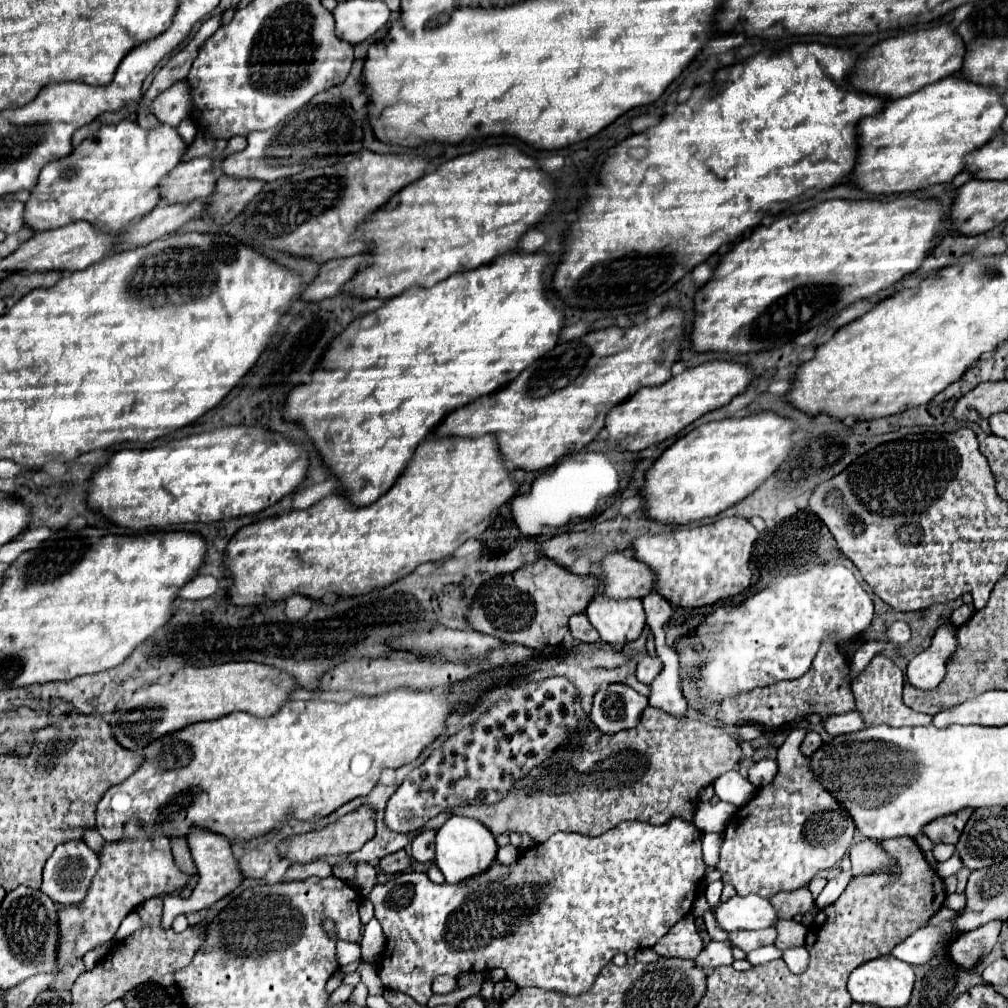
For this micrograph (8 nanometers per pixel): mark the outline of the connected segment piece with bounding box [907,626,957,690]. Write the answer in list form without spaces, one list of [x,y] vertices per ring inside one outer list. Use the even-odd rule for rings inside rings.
[[[941,626],[933,636],[931,646],[913,660],[909,660],[909,683],[922,690],[936,688],[945,677],[947,658],[955,652],[955,646],[957,640],[953,636],[953,628]]]

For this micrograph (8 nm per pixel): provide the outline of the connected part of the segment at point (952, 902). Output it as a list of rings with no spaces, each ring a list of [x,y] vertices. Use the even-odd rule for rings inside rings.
[[[958,893],[947,894],[944,906],[952,909],[956,912],[962,911],[966,906],[966,897],[965,895]]]

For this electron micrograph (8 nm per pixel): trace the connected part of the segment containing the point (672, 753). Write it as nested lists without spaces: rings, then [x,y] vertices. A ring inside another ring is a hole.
[[[653,706],[643,712],[637,728],[621,730],[617,734],[603,734],[589,718],[585,718],[579,722],[579,730],[565,738],[543,764],[535,766],[525,778],[521,778],[507,798],[495,804],[455,808],[453,814],[477,818],[493,834],[527,832],[537,844],[545,842],[545,838],[555,832],[599,836],[623,820],[641,820],[657,826],[673,818],[691,822],[699,804],[699,792],[713,784],[721,774],[735,768],[739,758],[741,748],[729,734],[727,726],[705,724],[699,718],[673,718],[665,710]]]

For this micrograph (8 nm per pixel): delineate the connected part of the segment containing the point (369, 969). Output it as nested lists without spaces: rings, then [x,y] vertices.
[[[362,961],[357,971],[360,973],[361,981],[367,986],[369,995],[383,995],[385,988],[373,969],[372,963]]]

